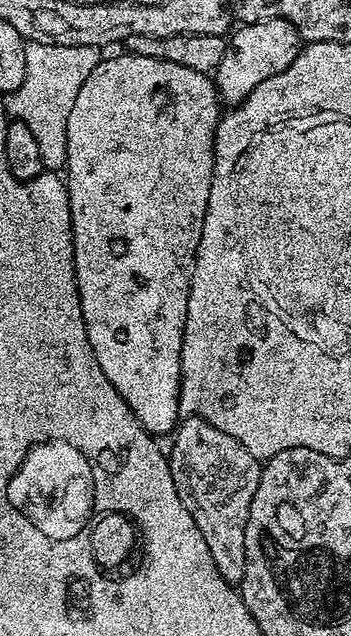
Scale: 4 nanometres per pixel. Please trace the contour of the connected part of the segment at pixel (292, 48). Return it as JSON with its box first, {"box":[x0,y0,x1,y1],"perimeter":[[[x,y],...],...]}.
{"box":[213,18,301,108],"perimeter":[[[284,18],[249,22],[238,28],[239,31],[236,29],[230,35],[225,56],[221,56],[221,64],[215,69],[213,75],[220,99],[226,105],[228,102],[228,107],[231,108],[244,102],[249,96],[249,92],[253,92],[253,88],[257,88],[257,84],[269,80],[269,76],[277,76],[277,72],[285,72],[285,68],[289,68],[289,64],[293,64],[293,60],[297,60],[301,49],[299,29],[293,24],[289,24],[289,20]]]}

